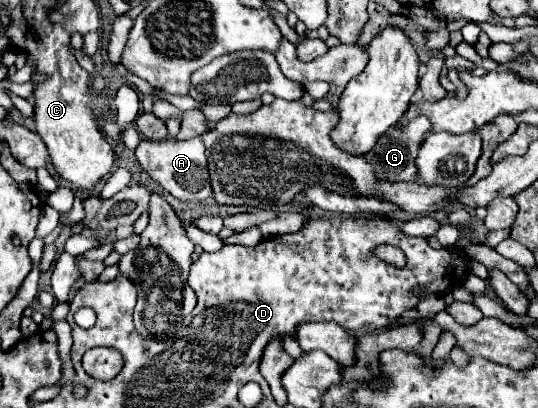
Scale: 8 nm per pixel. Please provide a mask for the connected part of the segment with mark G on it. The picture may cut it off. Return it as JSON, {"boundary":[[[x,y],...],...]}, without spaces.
{"boundary":[[[426,116],[420,118],[412,118],[412,122],[408,122],[408,126],[392,126],[392,130],[388,130],[388,134],[382,134],[380,142],[376,142],[376,146],[366,154],[368,162],[372,162],[376,180],[388,180],[388,182],[420,182],[420,178],[416,178],[416,156],[420,150],[420,142],[424,142],[424,136],[432,130],[432,124],[428,122]]]}

